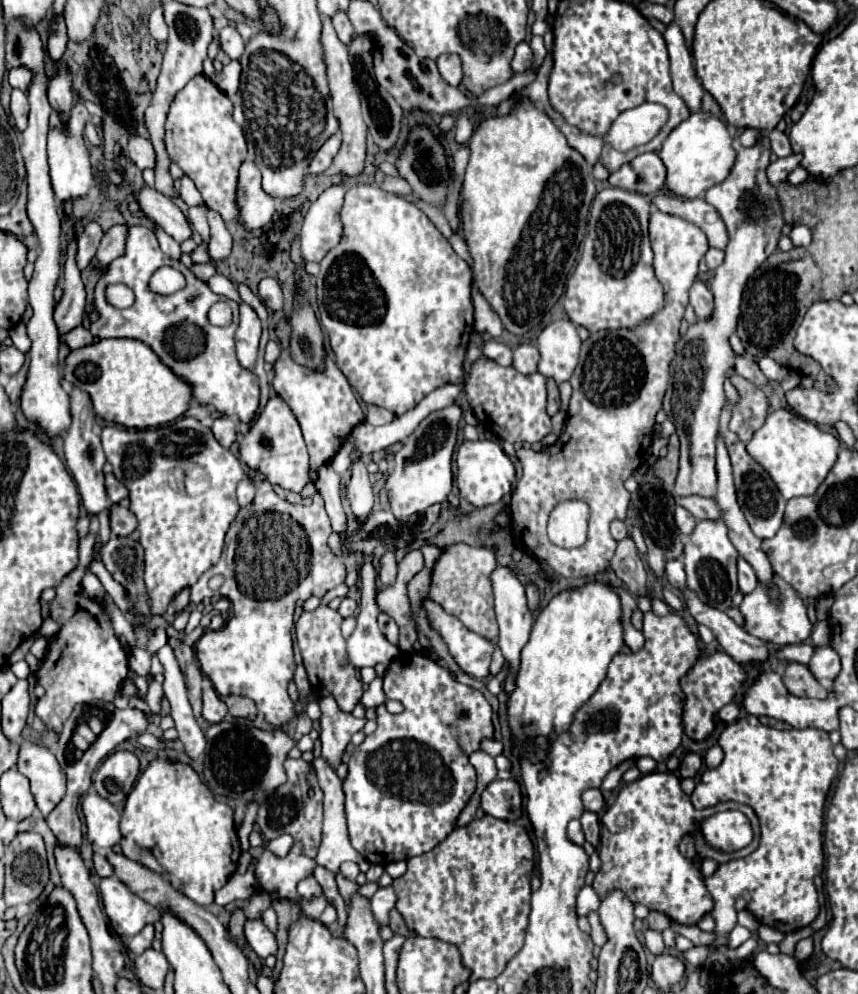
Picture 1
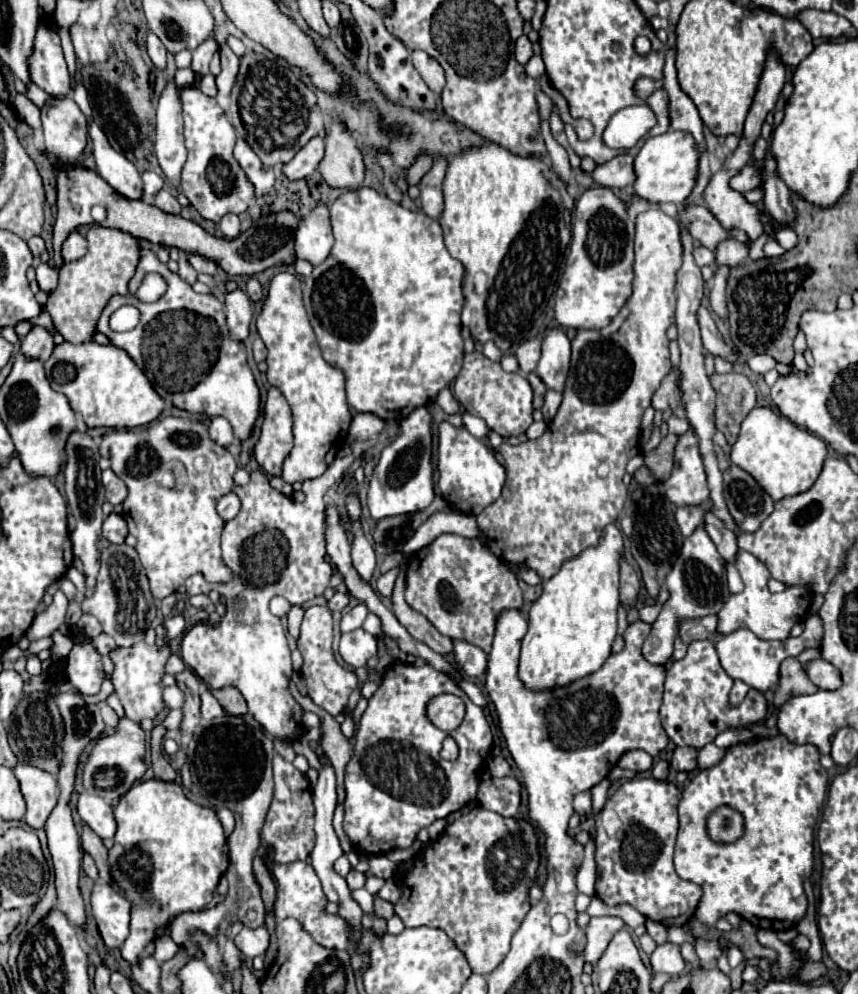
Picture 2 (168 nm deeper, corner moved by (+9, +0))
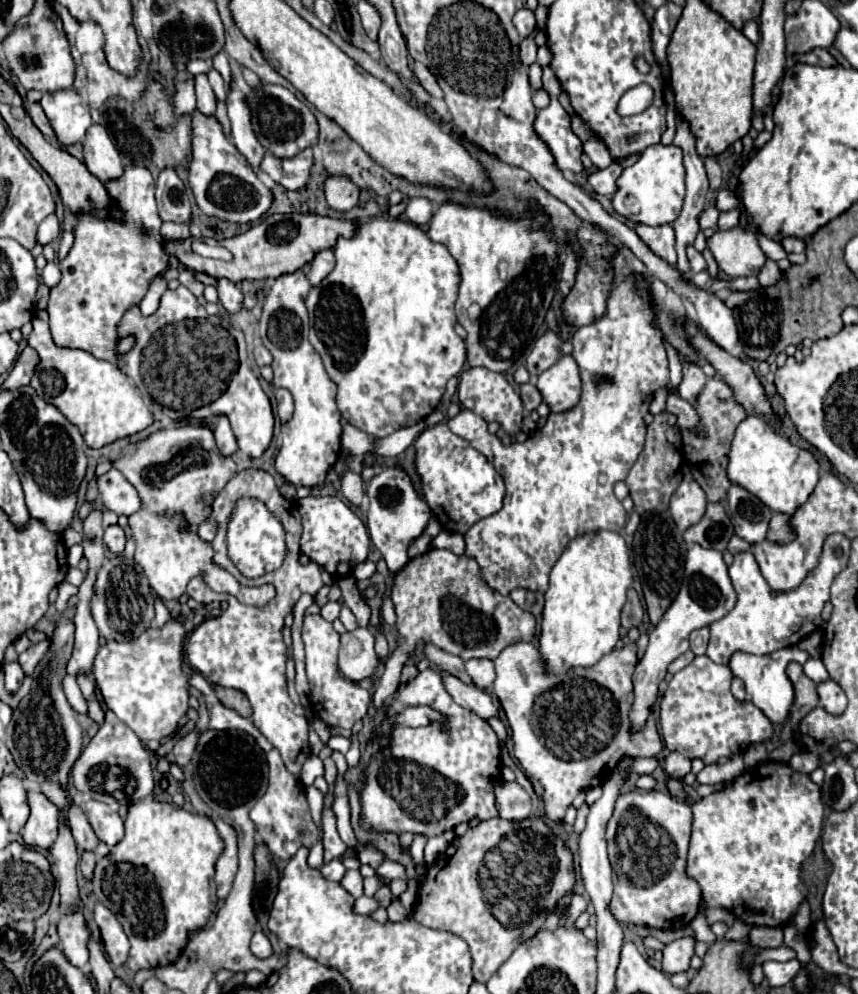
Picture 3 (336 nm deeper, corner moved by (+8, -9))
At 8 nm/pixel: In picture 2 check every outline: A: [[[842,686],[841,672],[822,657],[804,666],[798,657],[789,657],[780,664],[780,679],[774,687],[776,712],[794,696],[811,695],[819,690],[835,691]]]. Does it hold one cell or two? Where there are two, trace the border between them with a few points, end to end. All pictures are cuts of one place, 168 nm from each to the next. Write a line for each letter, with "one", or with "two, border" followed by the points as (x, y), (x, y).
A: two, border (805, 666), (806, 675), (819, 689)

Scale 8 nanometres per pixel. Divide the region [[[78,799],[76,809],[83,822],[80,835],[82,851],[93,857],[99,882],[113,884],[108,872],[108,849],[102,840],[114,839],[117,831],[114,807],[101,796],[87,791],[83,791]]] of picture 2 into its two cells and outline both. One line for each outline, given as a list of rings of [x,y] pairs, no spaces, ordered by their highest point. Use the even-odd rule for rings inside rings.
[[[83,791],[78,799],[76,809],[82,822],[93,829],[102,840],[114,839],[117,831],[114,807],[103,800],[101,796],[90,794],[87,791]]]
[[[82,824],[80,843],[83,853],[93,857],[98,869],[99,882],[113,884],[108,872],[108,849],[103,845],[102,838],[99,838],[93,829]]]

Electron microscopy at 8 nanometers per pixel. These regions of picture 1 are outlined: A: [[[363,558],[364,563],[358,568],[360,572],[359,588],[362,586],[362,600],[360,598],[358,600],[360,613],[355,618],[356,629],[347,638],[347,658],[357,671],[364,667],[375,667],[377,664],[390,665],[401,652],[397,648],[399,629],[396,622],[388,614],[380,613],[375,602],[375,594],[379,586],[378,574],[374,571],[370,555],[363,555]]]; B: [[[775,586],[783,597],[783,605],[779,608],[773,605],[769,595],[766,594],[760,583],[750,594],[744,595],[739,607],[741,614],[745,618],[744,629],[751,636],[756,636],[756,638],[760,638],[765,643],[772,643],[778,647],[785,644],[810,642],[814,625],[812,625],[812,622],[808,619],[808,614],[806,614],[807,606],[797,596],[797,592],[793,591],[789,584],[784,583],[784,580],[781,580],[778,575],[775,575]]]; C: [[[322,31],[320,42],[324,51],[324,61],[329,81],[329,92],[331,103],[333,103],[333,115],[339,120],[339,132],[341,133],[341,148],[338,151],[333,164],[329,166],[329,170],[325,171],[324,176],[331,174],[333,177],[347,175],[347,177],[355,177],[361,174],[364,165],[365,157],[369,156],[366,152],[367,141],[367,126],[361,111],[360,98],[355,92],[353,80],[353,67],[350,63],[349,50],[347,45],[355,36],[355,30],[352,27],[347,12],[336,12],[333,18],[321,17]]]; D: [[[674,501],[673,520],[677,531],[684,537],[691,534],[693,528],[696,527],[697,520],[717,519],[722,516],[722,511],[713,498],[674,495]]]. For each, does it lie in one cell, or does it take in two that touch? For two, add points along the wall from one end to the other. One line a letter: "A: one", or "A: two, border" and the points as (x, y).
A: two, border (380, 613), (376, 619), (377, 626), (381, 633), (396, 645)
B: one
C: two, border (331, 19), (335, 34), (346, 45)
D: two, border (675, 505), (678, 504), (683, 507), (696, 521)

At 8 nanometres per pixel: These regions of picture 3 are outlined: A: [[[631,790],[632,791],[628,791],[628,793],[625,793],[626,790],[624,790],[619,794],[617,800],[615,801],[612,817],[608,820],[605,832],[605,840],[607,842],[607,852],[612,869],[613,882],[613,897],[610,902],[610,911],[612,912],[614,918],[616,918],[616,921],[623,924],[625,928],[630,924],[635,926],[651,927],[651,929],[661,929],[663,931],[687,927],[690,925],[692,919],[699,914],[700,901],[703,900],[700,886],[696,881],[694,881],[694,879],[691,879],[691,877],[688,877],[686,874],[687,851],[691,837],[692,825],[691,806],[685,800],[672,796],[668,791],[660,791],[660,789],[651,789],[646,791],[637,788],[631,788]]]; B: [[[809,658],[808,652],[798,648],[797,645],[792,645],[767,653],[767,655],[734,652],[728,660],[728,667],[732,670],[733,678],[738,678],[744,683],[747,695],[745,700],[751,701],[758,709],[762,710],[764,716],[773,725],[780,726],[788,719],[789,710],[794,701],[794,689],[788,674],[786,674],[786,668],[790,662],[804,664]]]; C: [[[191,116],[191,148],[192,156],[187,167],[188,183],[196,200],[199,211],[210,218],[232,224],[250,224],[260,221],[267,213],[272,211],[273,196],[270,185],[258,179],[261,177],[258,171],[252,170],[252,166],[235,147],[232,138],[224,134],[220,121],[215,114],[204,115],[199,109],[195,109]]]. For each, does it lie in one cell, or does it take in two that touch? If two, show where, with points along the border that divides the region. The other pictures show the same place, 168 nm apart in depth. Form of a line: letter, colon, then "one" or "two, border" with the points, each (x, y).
A: one
B: one
C: one

